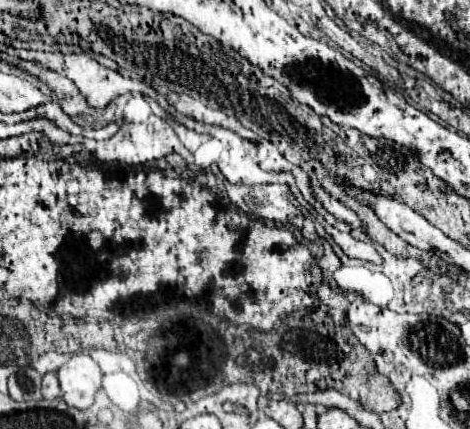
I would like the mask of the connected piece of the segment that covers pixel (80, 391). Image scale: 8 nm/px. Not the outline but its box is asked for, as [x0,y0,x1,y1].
[56,354,102,410]

